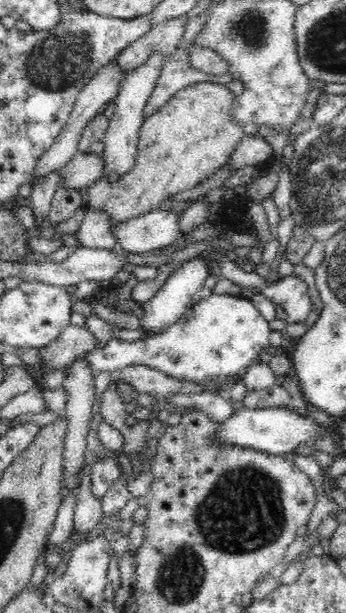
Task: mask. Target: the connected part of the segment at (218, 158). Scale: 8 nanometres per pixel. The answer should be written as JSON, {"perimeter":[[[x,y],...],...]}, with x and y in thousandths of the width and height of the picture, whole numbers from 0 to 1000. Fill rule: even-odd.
{"perimeter":[[[590,131],[526,144],[497,157],[454,183],[428,189],[408,207],[393,259],[384,274],[335,299],[321,299],[303,285],[251,305],[249,341],[303,344],[321,354],[324,378],[344,365],[462,341],[465,333],[529,310],[578,300],[595,289],[659,268],[676,241],[708,222],[702,202],[671,194],[671,170],[682,157],[639,134]]]}

